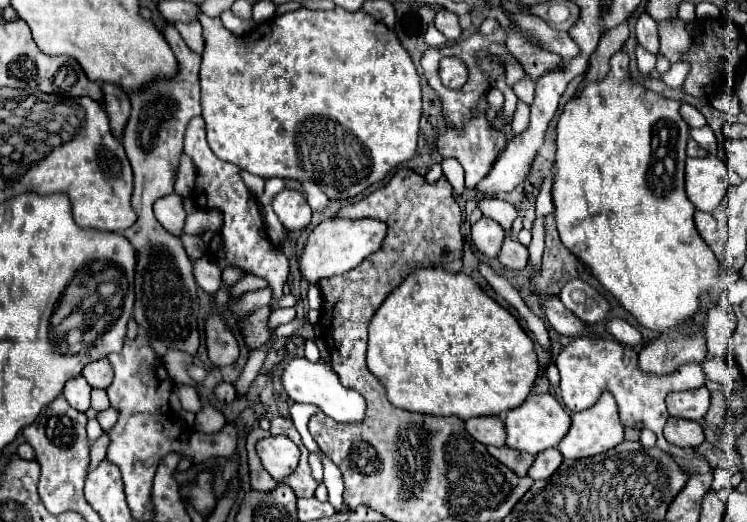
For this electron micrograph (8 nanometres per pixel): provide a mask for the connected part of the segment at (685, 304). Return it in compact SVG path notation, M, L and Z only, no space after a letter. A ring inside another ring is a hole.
M621 49L617 51L613 57L611 57L611 71L607 73L605 81L601 83L589 83L581 97L579 99L573 99L565 105L565 111L557 123L557 155L555 155L555 175L553 175L553 189L551 189L551 197L553 197L553 205L555 205L555 211L553 211L553 217L557 221L557 229L559 229L559 235L561 235L561 241L563 245L575 255L579 257L587 267L589 271L593 273L593 277L611 293L619 299L619 303L633 315L637 317L637 321L655 331L655 333L663 333L667 329L673 329L673 327L679 327L683 325L689 317L693 317L699 309L701 309L701 303L699 303L699 297L701 293L705 291L711 291L713 295L713 303L707 303L707 309L711 309L713 305L719 303L721 299L721 293L727 289L727 283L731 283L729 279L729 273L723 275L719 271L719 261L715 257L715 253L711 251L711 247L701 239L701 235L697 233L695 229L695 223L693 223L693 213L695 213L695 207L693 203L687 199L685 195L685 181L683 181L683 169L685 169L685 143L689 139L689 125L683 121L681 113L679 113L679 107L681 107L681 101L675 101L675 99L665 99L661 95L655 95L643 87L637 87L637 85L631 85L629 83L629 55ZM653 145L657 147L657 165L665 165L665 167L659 167L659 175L657 177L663 177L663 181L669 181L669 193L665 197L657 197L653 193L653 189L649 187L649 181L647 181L647 171L649 171L649 165L651 165L651 157L655 153Z

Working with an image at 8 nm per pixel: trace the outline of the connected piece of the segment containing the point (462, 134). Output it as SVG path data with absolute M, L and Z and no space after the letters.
M481 101L479 115L475 119L471 119L467 123L467 127L463 127L463 131L455 131L455 129L447 127L447 131L437 139L437 151L443 157L459 159L459 163L463 165L463 169L465 169L465 185L467 187L475 187L489 173L489 169L493 167L493 163L497 159L499 149L505 145L505 135L501 131L489 127L489 123L485 119L485 109L487 109L487 103Z

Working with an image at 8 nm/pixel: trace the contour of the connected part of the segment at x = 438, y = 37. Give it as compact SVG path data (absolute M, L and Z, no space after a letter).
M431 23L431 27L427 27L427 31L425 31L425 43L431 47L443 47L446 45L446 38L444 35L441 35L437 29L435 29L435 25Z

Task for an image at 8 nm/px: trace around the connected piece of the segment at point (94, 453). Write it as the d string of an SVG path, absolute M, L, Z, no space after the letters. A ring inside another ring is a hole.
M101 435L97 441L93 441L93 445L91 445L91 463L89 463L89 467L87 467L87 473L91 473L93 469L97 469L99 463L105 459L107 443L109 443L107 435Z

